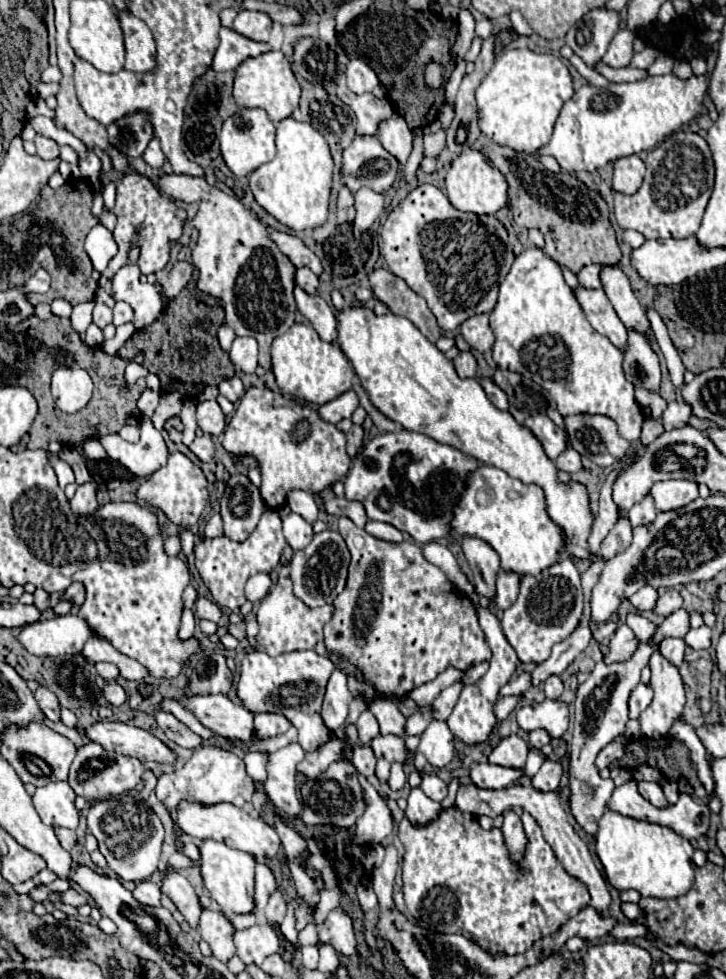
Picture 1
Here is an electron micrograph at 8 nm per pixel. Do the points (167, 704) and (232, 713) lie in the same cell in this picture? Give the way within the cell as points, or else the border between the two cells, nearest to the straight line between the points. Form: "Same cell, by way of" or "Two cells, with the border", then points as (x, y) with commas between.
Two cells, with the border (179, 701), (185, 709), (193, 713), (201, 722), (201, 725), (213, 731), (215, 736)

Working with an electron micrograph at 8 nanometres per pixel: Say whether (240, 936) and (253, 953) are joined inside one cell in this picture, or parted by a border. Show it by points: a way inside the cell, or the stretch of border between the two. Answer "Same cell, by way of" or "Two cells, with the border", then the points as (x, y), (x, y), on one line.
Same cell, by way of (253, 951)

